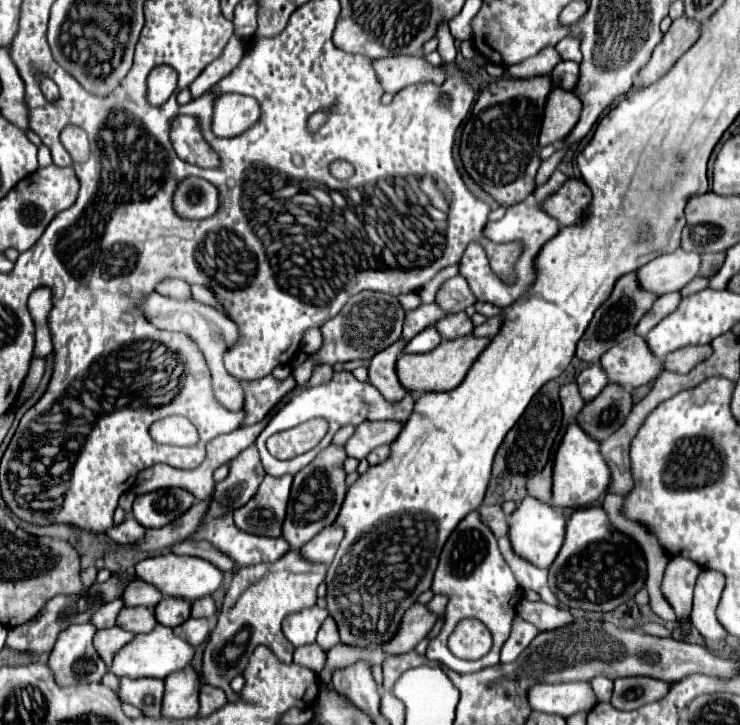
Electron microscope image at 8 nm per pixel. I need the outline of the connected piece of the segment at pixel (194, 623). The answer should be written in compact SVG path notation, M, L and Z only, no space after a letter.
M189 618L187 622L183 622L181 626L177 626L177 628L173 628L173 632L179 636L179 638L183 638L183 640L187 640L187 642L191 642L191 646L199 646L199 644L203 644L205 640L207 640L207 636L209 636L209 620L207 618Z

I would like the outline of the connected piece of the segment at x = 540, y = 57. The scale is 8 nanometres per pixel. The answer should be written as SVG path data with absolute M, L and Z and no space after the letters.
M543 48L539 54L535 54L533 58L527 58L519 64L513 64L513 66L507 66L505 68L505 74L507 76L513 76L513 78L533 78L533 76L543 76L543 74L549 74L555 64L559 64L559 54L555 52L555 48Z

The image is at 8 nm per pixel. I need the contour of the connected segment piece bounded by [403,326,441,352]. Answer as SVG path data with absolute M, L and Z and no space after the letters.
M427 326L427 330L419 332L419 334L405 346L403 352L409 352L409 350L433 350L439 342L441 342L441 338L439 338L439 332L435 330L435 326Z

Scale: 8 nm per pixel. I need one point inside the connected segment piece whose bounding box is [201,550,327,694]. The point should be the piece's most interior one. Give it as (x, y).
(259, 597)

